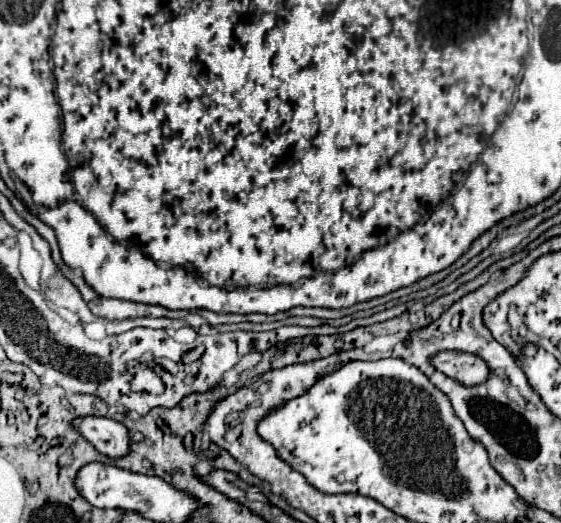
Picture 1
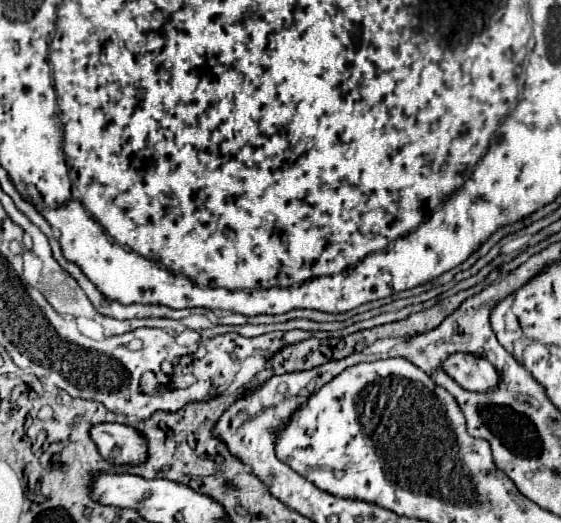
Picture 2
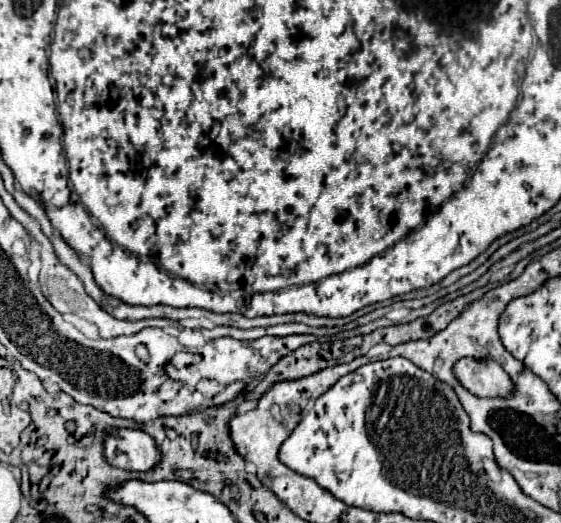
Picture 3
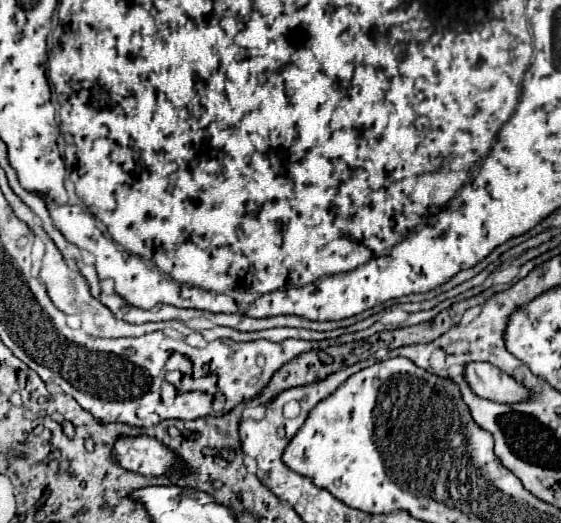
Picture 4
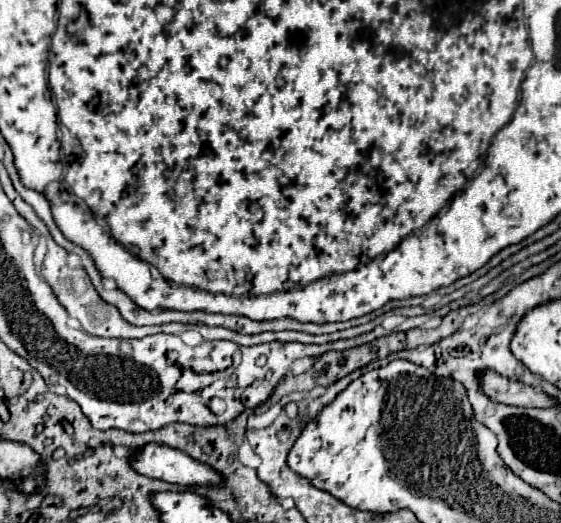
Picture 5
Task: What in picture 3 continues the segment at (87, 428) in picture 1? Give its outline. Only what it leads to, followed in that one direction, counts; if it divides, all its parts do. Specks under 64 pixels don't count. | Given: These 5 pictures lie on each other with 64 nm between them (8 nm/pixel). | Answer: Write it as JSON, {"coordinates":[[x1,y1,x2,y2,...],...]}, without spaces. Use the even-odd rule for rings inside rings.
{"coordinates":[[112,430,104,440,104,454,112,466,134,472,148,472,162,460,154,438,142,430]]}

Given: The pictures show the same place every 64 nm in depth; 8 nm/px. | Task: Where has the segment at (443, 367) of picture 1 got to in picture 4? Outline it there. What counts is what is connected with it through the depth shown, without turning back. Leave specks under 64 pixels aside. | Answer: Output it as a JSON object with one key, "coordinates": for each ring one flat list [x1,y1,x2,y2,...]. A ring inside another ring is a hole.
{"coordinates":[[472,362,468,368,464,368,464,376,472,388,474,394,488,398,492,402,524,402,532,396,532,392,516,382,512,376,500,372,492,364,482,364,482,362]]}

